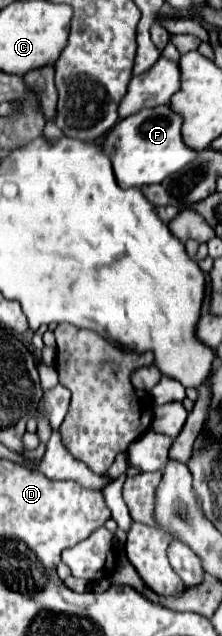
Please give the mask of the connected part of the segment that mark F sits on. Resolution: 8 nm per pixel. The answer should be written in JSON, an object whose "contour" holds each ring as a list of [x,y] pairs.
{"contour":[[[168,105],[142,109],[140,113],[120,119],[102,139],[102,153],[110,157],[116,181],[122,189],[142,187],[164,181],[168,175],[180,171],[188,161],[196,159],[196,151],[188,149],[180,135],[182,121]]]}

